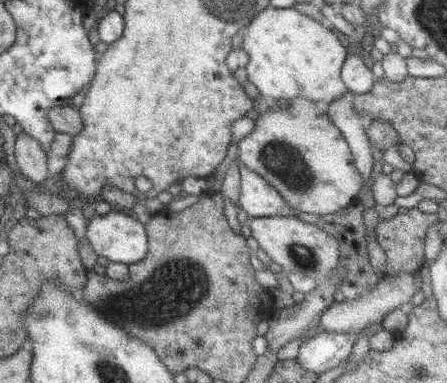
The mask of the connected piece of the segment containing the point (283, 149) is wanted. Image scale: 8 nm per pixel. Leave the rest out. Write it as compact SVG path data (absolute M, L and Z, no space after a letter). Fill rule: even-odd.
M305 97L272 101L269 109L255 121L255 129L239 141L237 157L251 171L263 176L273 186L295 213L329 215L341 211L356 202L357 194L363 187L363 177L357 171L353 154L346 138L325 112L324 104Z

